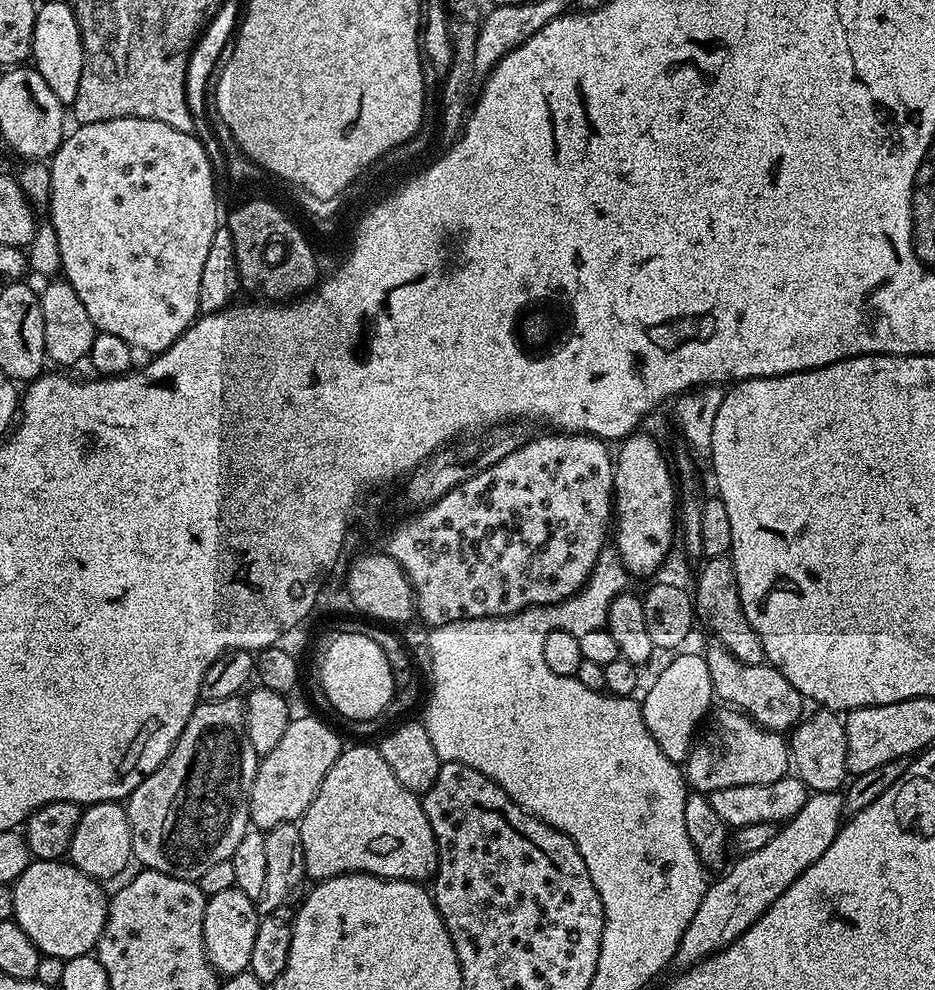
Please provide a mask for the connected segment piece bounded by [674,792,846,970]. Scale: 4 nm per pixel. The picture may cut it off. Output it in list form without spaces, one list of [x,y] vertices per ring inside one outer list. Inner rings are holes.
[[[812,792],[802,810],[798,810],[798,814],[794,814],[792,820],[777,827],[774,838],[770,838],[770,842],[766,842],[762,850],[754,850],[754,854],[740,856],[737,864],[723,873],[725,876],[721,880],[716,880],[713,884],[711,881],[705,887],[702,902],[698,902],[694,918],[690,918],[690,926],[686,926],[686,934],[682,934],[682,942],[676,951],[675,967],[683,970],[699,964],[715,952],[729,948],[739,936],[746,934],[746,930],[750,930],[750,926],[754,926],[754,922],[758,922],[758,918],[762,918],[762,914],[766,914],[766,910],[770,910],[774,902],[778,902],[780,895],[797,880],[802,870],[806,870],[806,866],[814,866],[814,862],[818,862],[818,858],[826,854],[830,842],[834,842],[834,838],[840,832],[840,825],[845,816],[844,798],[840,792]]]

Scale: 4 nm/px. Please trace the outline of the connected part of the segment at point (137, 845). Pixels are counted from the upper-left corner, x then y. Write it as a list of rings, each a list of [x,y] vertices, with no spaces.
[[[240,696],[206,700],[197,704],[186,722],[186,730],[176,739],[168,757],[130,793],[126,801],[132,855],[145,869],[170,874],[174,878],[199,881],[210,866],[231,860],[238,842],[250,831],[248,799],[256,777],[258,757],[246,734],[244,702]]]

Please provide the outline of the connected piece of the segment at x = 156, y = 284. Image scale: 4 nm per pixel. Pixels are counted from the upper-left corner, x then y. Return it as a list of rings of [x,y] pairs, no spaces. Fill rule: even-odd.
[[[114,118],[106,122],[81,124],[73,127],[60,141],[59,148],[50,158],[52,170],[52,197],[48,199],[47,211],[52,211],[50,222],[54,226],[54,234],[58,234],[58,254],[63,279],[74,286],[74,294],[78,294],[82,306],[90,314],[90,322],[94,322],[97,333],[105,332],[129,344],[133,350],[155,354],[164,352],[195,322],[201,315],[198,302],[198,286],[202,282],[202,270],[206,263],[206,253],[210,251],[210,241],[218,227],[216,221],[216,176],[212,173],[212,160],[204,149],[202,141],[192,132],[174,130],[174,126],[166,126],[166,122],[154,122],[150,118]]]

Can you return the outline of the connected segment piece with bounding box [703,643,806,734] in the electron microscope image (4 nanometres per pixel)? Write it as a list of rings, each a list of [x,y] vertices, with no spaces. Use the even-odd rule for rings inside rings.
[[[713,643],[709,652],[703,653],[706,667],[710,670],[710,686],[712,695],[717,701],[731,706],[756,724],[762,725],[771,732],[787,733],[803,721],[806,715],[806,701],[786,678],[771,664],[747,664],[738,662],[734,654],[730,654],[721,644]]]

